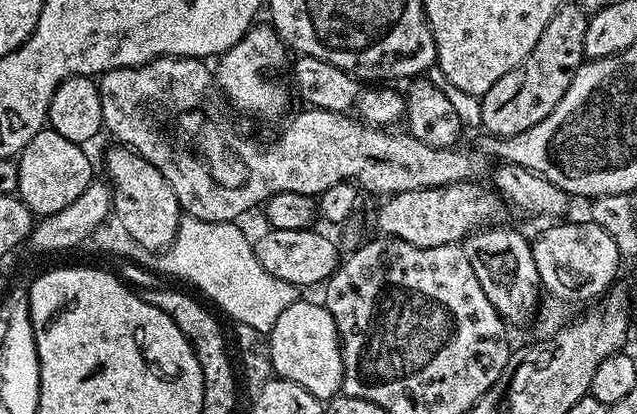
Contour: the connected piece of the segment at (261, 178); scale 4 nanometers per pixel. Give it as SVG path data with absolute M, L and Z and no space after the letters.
M161 56L147 64L135 64L133 68L108 70L97 81L105 131L110 131L119 145L139 152L160 170L160 174L164 174L164 178L168 178L168 186L172 186L186 216L225 224L237 221L237 216L252 211L257 204L258 207L265 205L271 196L281 192L317 198L329 187L351 181L363 193L375 192L378 198L386 198L396 192L478 182L486 172L487 157L475 150L461 152L458 146L424 146L424 142L412 135L393 136L390 133L393 131L385 127L367 124L358 118L353 120L353 115L323 108L307 107L302 110L306 112L291 115L279 130L278 137L265 148L252 137L238 132L234 125L235 113L223 96L211 65L209 68L206 64L209 63L205 59L196 56Z

